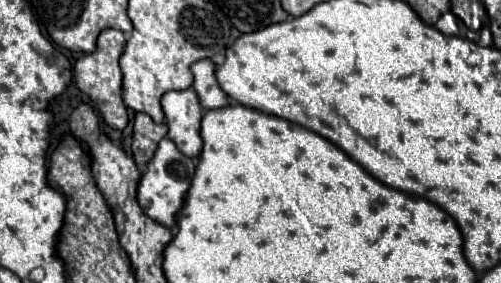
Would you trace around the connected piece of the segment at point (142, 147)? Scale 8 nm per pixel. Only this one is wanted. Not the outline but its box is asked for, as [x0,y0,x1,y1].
[132,113,166,169]

